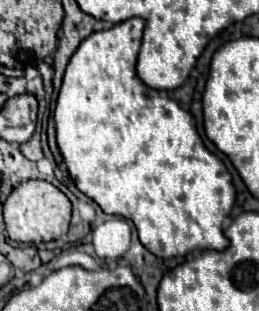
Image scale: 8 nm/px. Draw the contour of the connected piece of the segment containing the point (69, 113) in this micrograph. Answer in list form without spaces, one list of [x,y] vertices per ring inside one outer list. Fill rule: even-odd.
[[[131,18],[131,20],[125,20],[121,24],[115,24],[113,28],[109,30],[99,30],[91,36],[87,36],[79,48],[73,52],[69,64],[67,64],[67,70],[65,70],[65,76],[63,76],[63,84],[61,84],[61,90],[59,90],[59,98],[57,98],[57,106],[55,106],[55,134],[57,134],[57,146],[59,146],[59,152],[63,156],[63,162],[69,170],[69,176],[73,178],[75,186],[85,194],[89,196],[91,200],[95,200],[101,210],[105,214],[117,214],[117,216],[123,216],[127,220],[131,220],[137,228],[137,234],[139,234],[139,240],[141,244],[155,256],[159,258],[173,258],[173,256],[183,256],[187,254],[189,250],[225,250],[229,246],[227,238],[223,236],[223,220],[225,216],[231,212],[233,208],[233,202],[235,202],[235,188],[233,188],[233,182],[231,182],[231,176],[227,172],[227,168],[223,166],[223,162],[213,156],[201,142],[199,134],[197,134],[197,128],[195,128],[195,120],[193,116],[183,110],[175,100],[167,98],[167,96],[161,96],[157,90],[151,90],[149,86],[145,86],[137,74],[135,74],[135,62],[137,62],[137,54],[139,54],[139,46],[141,46],[141,34],[143,34],[143,26],[145,22],[141,18]]]

